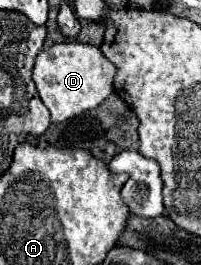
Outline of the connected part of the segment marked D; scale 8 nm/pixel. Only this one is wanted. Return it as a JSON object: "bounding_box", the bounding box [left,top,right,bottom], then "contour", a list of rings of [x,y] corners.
{"bounding_box":[33,42,115,122],"contour":[[[61,42],[41,50],[35,58],[33,80],[37,84],[43,104],[51,112],[51,122],[65,122],[79,116],[85,110],[99,106],[109,94],[113,94],[115,66],[95,44],[83,42]]]}

